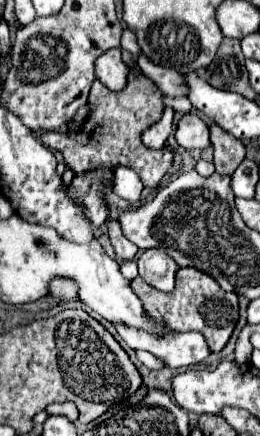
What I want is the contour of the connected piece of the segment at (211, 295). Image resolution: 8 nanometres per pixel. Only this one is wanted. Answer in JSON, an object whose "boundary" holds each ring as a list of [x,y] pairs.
{"boundary":[[[180,268],[176,272],[176,288],[168,294],[152,288],[142,278],[134,278],[130,286],[142,298],[142,304],[144,304],[144,310],[148,312],[148,316],[168,322],[168,326],[172,326],[174,330],[184,330],[184,332],[196,330],[196,332],[204,334],[204,338],[208,338],[206,342],[212,352],[220,352],[226,346],[226,342],[238,322],[238,296],[232,292],[226,296],[226,292],[220,290],[216,280],[200,270]]]}

